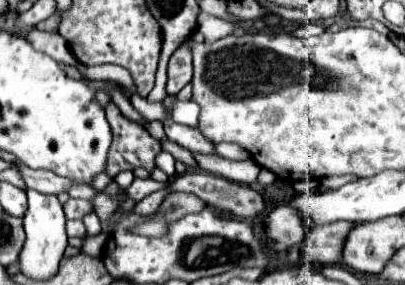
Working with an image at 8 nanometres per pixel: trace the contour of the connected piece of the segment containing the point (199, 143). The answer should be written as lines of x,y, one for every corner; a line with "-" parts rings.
172,119
163,122
166,136
180,144
182,148
190,150
190,152
198,152
198,154
216,154
214,152
214,144
202,136
202,132
198,128
192,126
184,126
184,124
177,124

